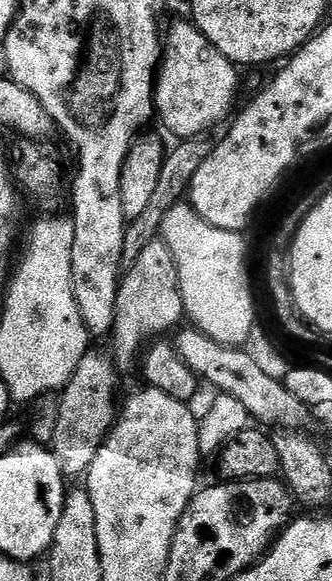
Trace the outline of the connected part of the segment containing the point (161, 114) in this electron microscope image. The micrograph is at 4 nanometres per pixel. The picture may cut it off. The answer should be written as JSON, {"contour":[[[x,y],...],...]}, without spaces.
{"contour":[[[186,21],[175,22],[171,31],[166,31],[163,60],[155,83],[158,121],[163,121],[164,128],[179,140],[207,136],[214,126],[232,117],[239,98],[241,74],[240,67],[221,56],[215,45],[195,27],[194,21]]]}

